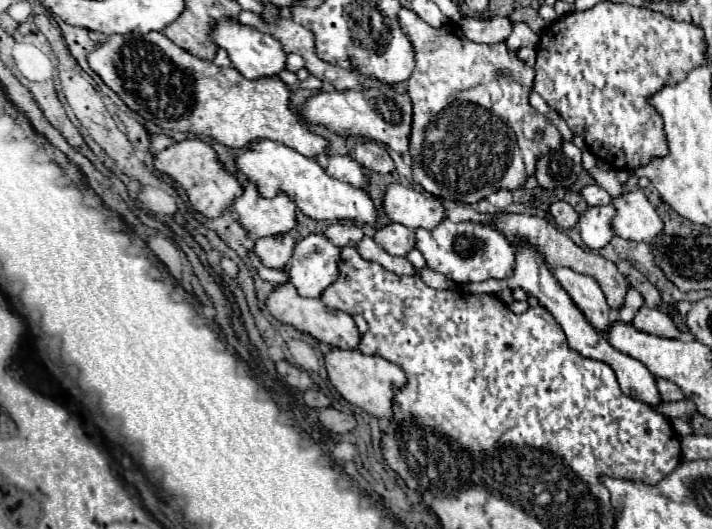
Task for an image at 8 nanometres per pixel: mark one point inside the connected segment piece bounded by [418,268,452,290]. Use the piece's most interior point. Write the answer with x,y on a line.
433,279

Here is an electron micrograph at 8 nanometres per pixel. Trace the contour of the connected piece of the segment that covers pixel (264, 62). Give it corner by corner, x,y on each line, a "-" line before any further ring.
228,18
228,20
218,20
212,26
210,32
212,42
218,48
224,48
234,64
236,70
240,70
246,78
260,78
260,76
276,76
280,70
284,70
286,66
286,54
280,46
280,42
268,34
262,34
260,30
256,30
254,26
242,24
236,18

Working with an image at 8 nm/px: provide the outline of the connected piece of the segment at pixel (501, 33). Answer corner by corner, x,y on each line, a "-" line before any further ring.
462,16
462,20
458,24
460,24
462,32
466,34
466,38
480,42
480,44
504,42
512,32
510,20
502,18
502,16
492,16
486,20
480,20
476,16

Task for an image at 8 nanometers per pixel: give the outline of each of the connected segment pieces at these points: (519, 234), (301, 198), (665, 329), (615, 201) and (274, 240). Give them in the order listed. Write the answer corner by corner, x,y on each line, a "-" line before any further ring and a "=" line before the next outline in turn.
498,212
498,214
494,214
494,218
490,220
490,226
494,226
498,232
502,232
502,234
506,236
506,240
508,240
512,246
516,246
518,242
526,242
526,244
534,246
534,248
542,254
544,262
546,262
550,268
554,268
554,266
566,266
566,268
572,268
574,272
592,276
592,278
598,282
598,286
602,288
602,292
604,292
604,296
606,296
606,302
608,302
612,308
620,308
620,306
622,306
624,296
626,296
626,290
628,290
628,282
626,282
624,276
618,272
616,264
610,262
610,260
606,260
606,258
600,256
600,254
582,250
580,246
576,246
576,244
572,242
572,238
570,238
566,232
562,232
562,230
550,226
546,218
530,216
530,214
=
260,138
254,140
248,148
234,152
234,166
238,172
246,176
246,180
254,182
258,192
264,198
274,198
280,192
286,192
290,200
296,202
298,210
302,210
312,220
352,220
356,224
376,224
376,208
370,196
354,186
346,186
346,182
338,182
330,178
326,170
312,158
290,150
284,144
=
642,306
638,310
638,314
634,316
632,324
648,334
656,334
656,336
664,336
664,338
678,338
680,332
674,326
674,322
670,320
670,316
666,316
664,312
660,312
658,308
646,308
=
632,190
618,198
612,198
610,204
616,208
612,230
620,238
650,242
654,234
662,232
662,220
642,190
=
280,234
280,236
268,236
256,240
254,252
258,254
260,262
268,268
284,268
290,260
292,248
296,240
290,234

